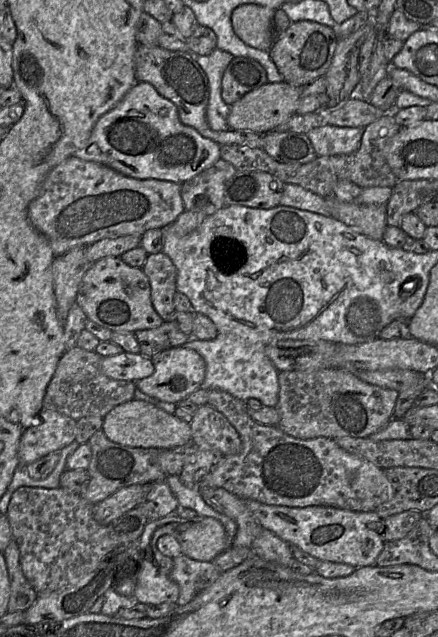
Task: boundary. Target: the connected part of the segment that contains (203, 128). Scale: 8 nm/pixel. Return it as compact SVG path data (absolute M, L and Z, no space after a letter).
M137 45L135 52L135 78L139 82L150 83L164 98L174 103L180 121L196 129L203 137L217 142L219 145L246 145L263 149L262 135L249 130L214 131L206 119L209 101L208 78L198 64L195 54L190 51L170 51L159 45Z

